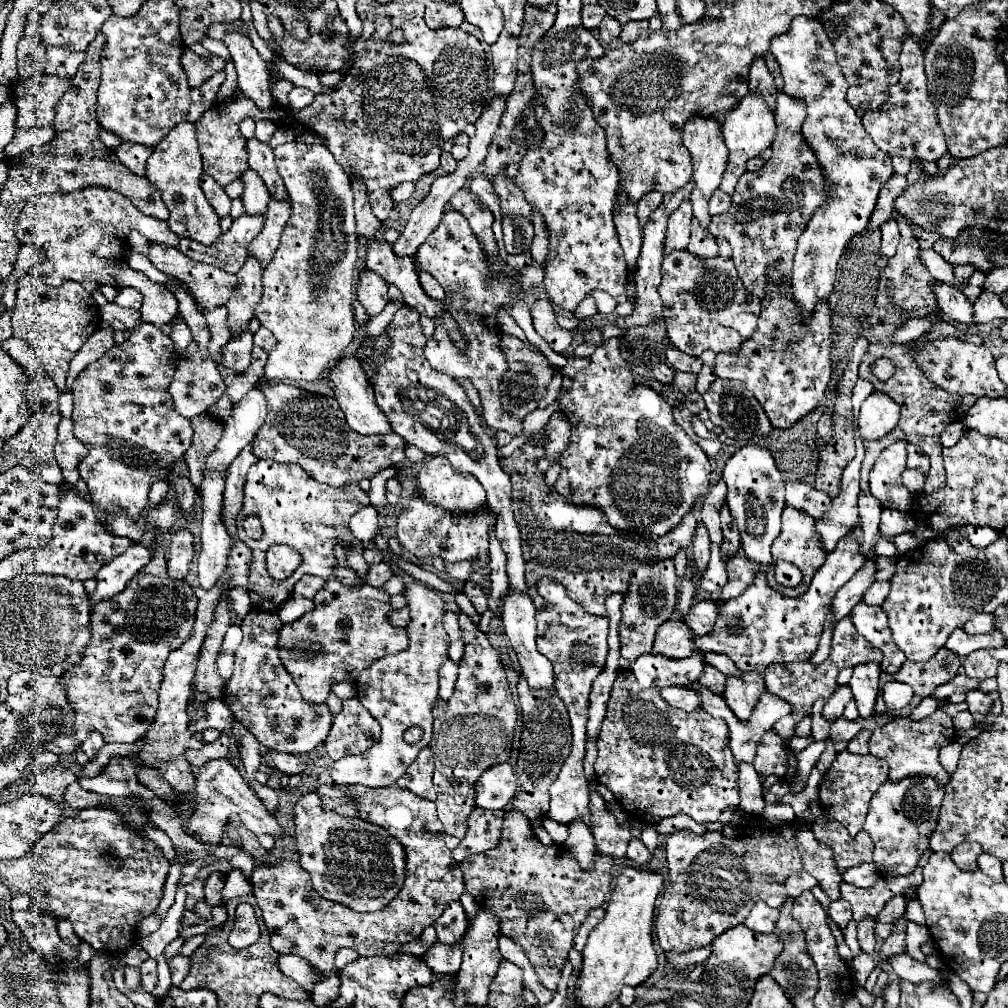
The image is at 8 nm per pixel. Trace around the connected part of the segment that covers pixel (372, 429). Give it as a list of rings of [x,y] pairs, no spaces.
[[[342,358],[340,364],[336,364],[336,370],[330,372],[330,388],[334,390],[338,404],[346,414],[348,426],[354,428],[358,434],[374,436],[374,434],[392,434],[394,432],[386,414],[378,408],[374,390],[370,386],[368,378],[364,376],[364,370],[360,368],[360,362],[356,358]]]

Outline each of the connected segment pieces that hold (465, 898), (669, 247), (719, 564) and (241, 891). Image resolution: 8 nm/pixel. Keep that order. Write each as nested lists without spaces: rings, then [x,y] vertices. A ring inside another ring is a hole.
[[[464,892],[462,896],[460,896],[460,904],[464,906],[464,910],[466,910],[466,916],[468,916],[468,926],[472,924],[472,918],[476,916],[476,912],[478,912],[478,904],[476,904],[476,900],[468,894],[468,892]]]
[[[684,200],[668,218],[664,254],[670,254],[674,250],[686,250],[690,238],[690,220],[692,220],[692,204]]]
[[[710,544],[710,564],[702,576],[702,590],[710,592],[710,594],[716,594],[720,592],[720,588],[726,584],[726,562],[722,560],[722,554],[720,554],[720,546],[716,544]]]
[[[232,870],[232,872],[226,876],[226,886],[224,886],[224,890],[222,890],[222,906],[224,906],[230,898],[248,896],[248,894],[254,894],[254,886],[242,876],[240,870]]]

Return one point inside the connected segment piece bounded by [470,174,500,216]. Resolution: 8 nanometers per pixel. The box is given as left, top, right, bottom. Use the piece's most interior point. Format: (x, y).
(480, 186)

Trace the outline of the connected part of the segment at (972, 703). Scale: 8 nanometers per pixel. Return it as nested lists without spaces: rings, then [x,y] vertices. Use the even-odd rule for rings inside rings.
[[[970,690],[966,694],[966,704],[968,704],[968,710],[972,712],[974,720],[976,722],[982,722],[984,720],[984,714],[988,712],[988,708],[992,706],[992,700],[988,698],[988,694],[980,692],[980,690]]]

